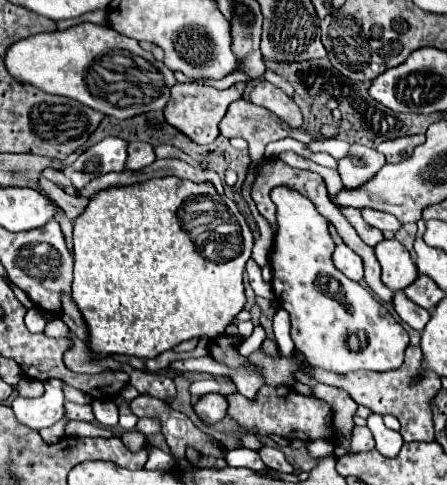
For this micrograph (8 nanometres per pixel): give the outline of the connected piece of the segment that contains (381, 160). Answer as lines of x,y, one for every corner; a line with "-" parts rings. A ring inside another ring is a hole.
351,145
351,153
339,161
339,175
345,187
357,189
363,181
375,177
375,173
385,165
385,157
375,149
365,145

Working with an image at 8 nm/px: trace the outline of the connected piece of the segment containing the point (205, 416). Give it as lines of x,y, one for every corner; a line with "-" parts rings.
209,393
209,395
203,395
195,405
193,405
197,417
209,425
213,423
219,423
225,415
227,415
227,401
223,395
217,395
217,393

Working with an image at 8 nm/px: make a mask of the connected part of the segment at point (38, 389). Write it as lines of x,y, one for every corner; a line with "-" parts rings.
25,375
16,386
18,393
22,397
36,398
44,393
43,383
37,379

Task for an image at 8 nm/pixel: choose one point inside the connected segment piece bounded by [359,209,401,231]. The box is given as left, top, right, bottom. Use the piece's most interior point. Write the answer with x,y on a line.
382,221

